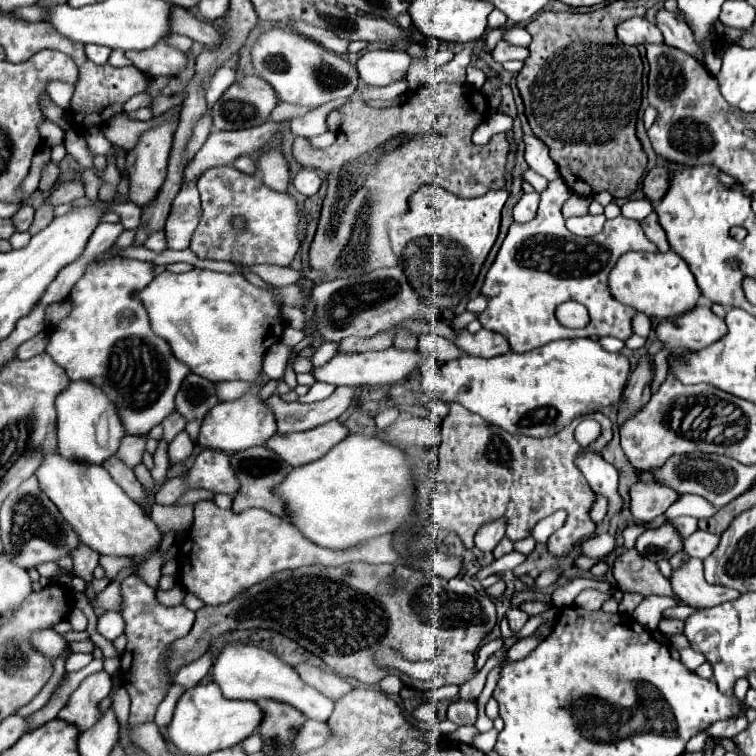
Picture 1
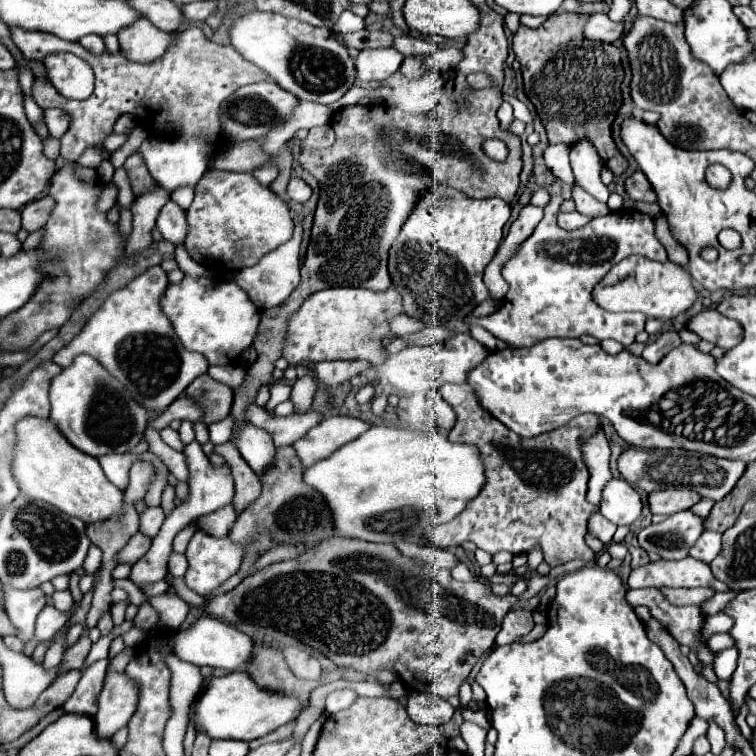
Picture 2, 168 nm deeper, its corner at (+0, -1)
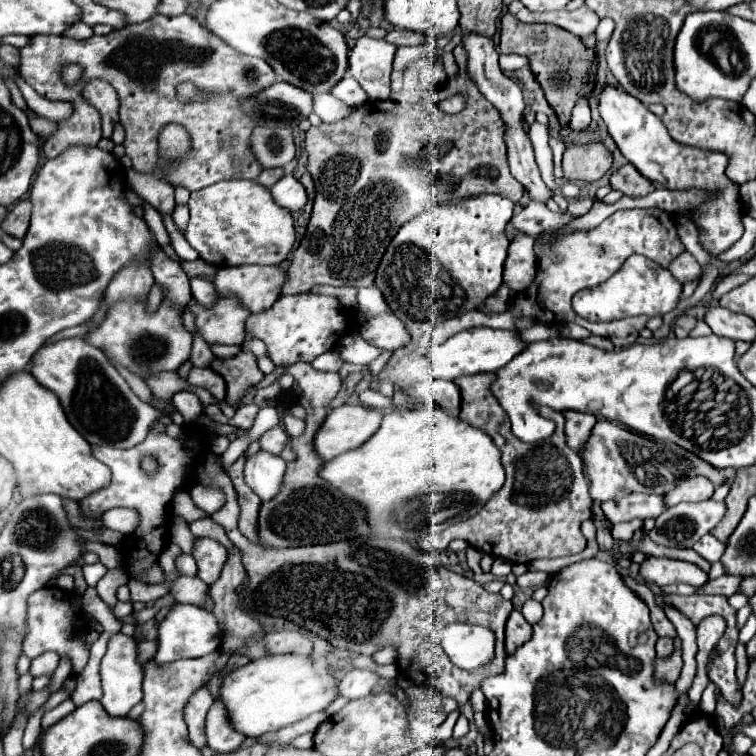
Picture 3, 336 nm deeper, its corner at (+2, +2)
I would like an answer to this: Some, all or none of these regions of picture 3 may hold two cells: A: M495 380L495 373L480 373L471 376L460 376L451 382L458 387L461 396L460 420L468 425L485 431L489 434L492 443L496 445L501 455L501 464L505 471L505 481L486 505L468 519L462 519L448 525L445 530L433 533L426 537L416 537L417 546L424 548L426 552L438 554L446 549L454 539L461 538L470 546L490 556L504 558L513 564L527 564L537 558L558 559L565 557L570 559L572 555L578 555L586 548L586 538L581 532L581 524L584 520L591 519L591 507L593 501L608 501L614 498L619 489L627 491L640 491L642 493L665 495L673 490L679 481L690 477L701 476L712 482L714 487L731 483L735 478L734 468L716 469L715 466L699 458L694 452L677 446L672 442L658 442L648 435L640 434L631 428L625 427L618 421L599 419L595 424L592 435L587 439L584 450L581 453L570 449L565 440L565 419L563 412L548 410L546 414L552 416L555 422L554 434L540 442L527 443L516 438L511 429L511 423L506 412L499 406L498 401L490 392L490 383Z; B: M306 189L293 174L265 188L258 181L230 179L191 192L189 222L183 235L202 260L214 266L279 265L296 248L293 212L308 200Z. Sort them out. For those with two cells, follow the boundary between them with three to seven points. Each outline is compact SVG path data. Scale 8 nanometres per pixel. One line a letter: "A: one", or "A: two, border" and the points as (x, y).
A: two, border (579, 453), (578, 455), (584, 466), (584, 474), (588, 480), (589, 496), (593, 500)
B: two, border (269, 188), (271, 197), (278, 204), (292, 212)

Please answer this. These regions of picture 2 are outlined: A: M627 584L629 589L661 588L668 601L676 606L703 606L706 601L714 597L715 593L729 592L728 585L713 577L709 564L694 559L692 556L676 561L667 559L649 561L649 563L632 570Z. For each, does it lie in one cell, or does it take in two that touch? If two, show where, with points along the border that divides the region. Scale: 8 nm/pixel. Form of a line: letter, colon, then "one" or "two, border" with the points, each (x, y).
A: two, border (661, 588), (708, 587), (716, 592)

